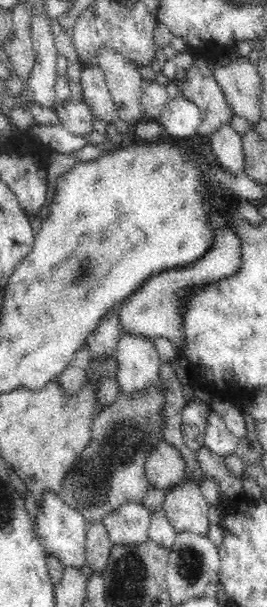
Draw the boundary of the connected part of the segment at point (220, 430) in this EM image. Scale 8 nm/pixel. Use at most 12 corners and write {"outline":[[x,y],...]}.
{"outline":[[217,413],[207,416],[204,446],[231,456],[239,444]]}

